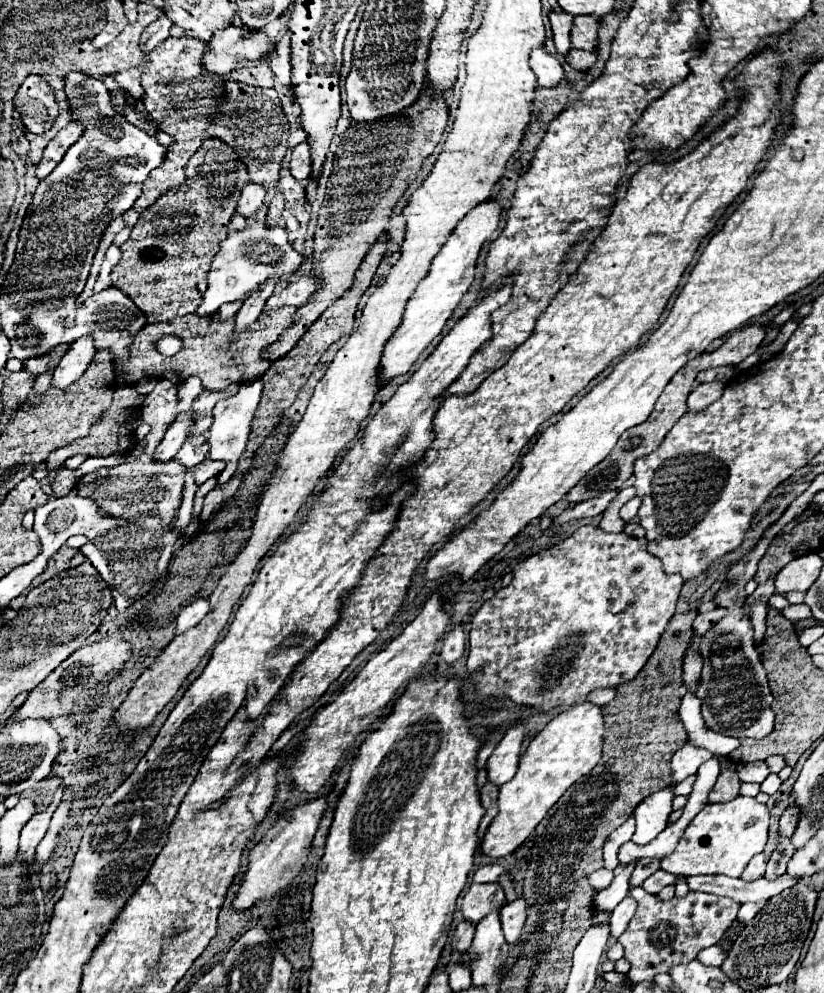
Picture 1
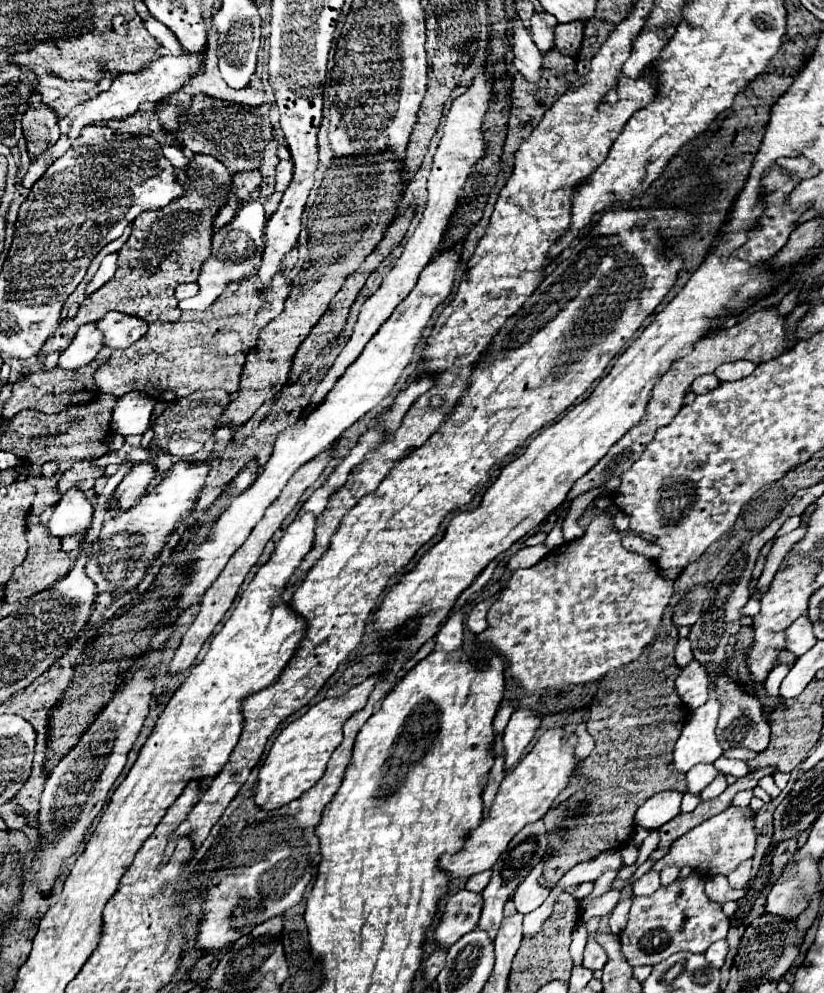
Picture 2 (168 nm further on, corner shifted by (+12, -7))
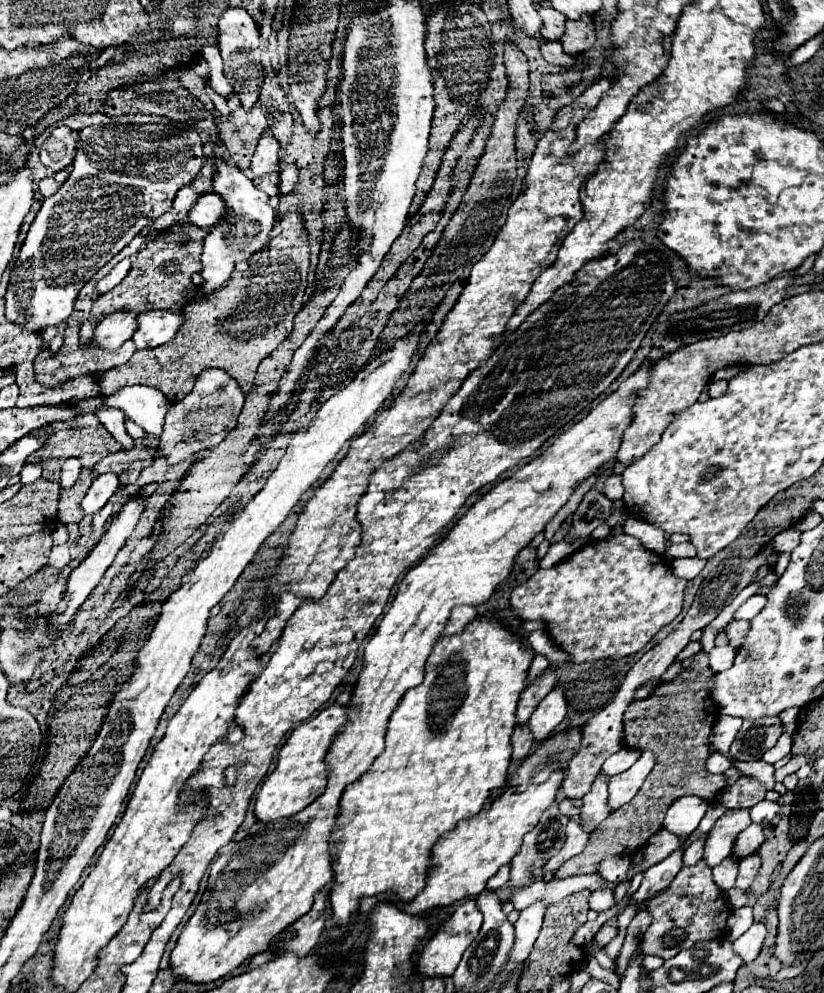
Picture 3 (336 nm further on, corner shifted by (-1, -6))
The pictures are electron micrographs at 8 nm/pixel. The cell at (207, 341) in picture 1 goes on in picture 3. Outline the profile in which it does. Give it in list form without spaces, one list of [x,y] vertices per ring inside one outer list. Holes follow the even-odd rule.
[[[291,206],[279,220],[277,230],[279,234],[261,252],[251,256],[247,272],[233,270],[227,286],[215,298],[187,306],[187,320],[171,342],[159,348],[137,350],[129,362],[107,370],[99,380],[101,394],[111,396],[125,386],[143,384],[159,388],[171,402],[179,402],[193,390],[195,378],[209,368],[225,370],[247,394],[253,388],[261,360],[289,336],[307,288],[309,238],[303,224],[303,206]]]

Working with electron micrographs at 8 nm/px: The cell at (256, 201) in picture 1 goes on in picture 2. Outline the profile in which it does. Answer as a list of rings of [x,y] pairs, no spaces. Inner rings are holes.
[[[254,169],[254,171],[248,171],[248,173],[234,173],[232,177],[232,183],[234,183],[234,195],[238,199],[238,203],[244,203],[252,191],[258,189],[262,177],[260,177],[260,171]]]

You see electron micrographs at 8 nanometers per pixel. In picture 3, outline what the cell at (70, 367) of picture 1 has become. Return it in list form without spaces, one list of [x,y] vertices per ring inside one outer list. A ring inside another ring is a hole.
[[[117,310],[117,314],[109,314],[95,328],[95,346],[103,350],[121,348],[137,330],[137,312]]]

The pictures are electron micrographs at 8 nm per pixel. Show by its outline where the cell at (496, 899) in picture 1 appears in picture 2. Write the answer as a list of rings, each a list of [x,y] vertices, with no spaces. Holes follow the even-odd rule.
[[[466,889],[452,895],[446,903],[444,915],[442,915],[440,925],[434,933],[434,939],[438,941],[438,945],[450,947],[462,935],[470,933],[478,923],[482,903],[484,903],[484,899],[480,893],[470,893]]]

